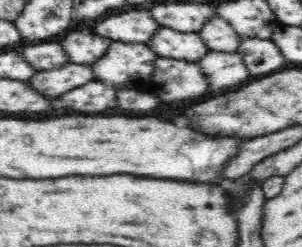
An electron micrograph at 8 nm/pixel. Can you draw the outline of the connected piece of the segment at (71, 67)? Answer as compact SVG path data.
M68 63L54 71L40 71L38 75L34 75L30 79L30 85L36 91L40 91L40 95L58 97L58 95L64 95L66 91L82 87L84 83L88 83L92 79L94 79L94 73L92 73L90 65Z

